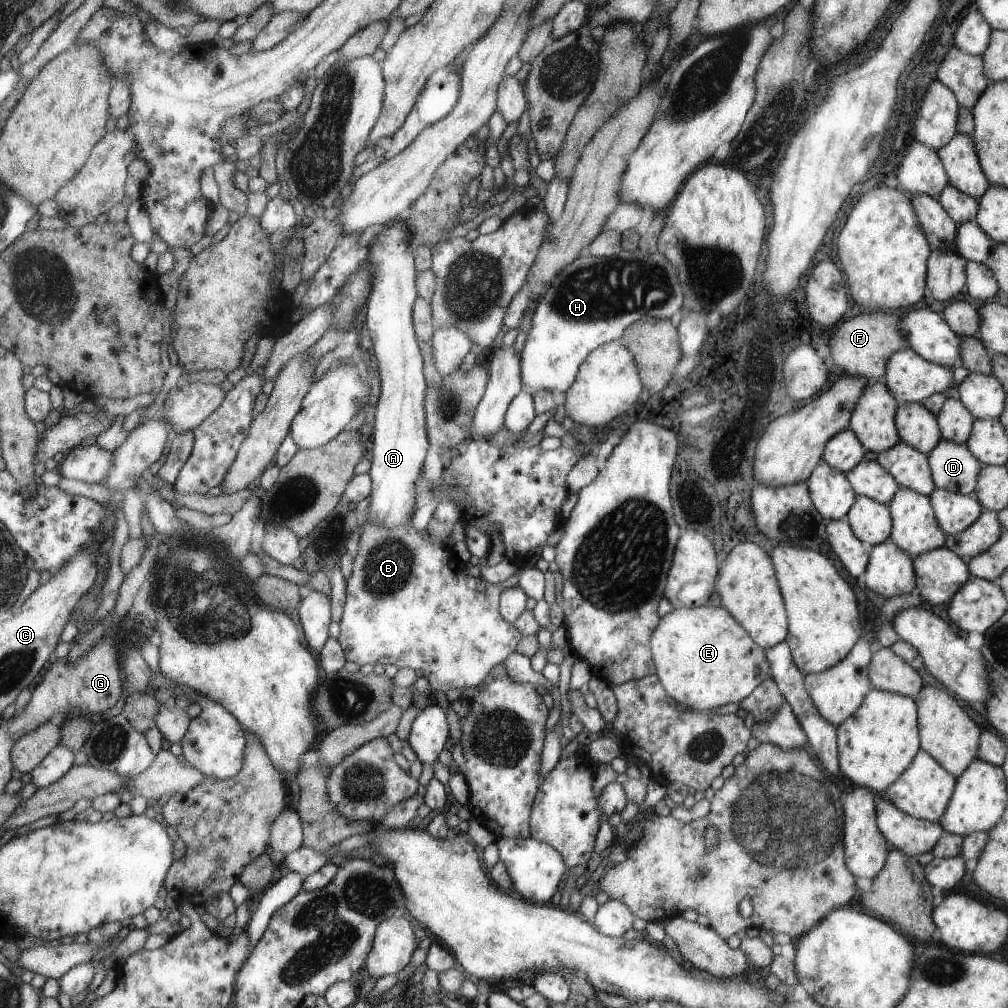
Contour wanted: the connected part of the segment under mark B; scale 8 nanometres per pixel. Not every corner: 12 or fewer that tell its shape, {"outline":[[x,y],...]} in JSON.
{"outline":[[409,518],[367,519],[344,659],[475,687],[521,633],[517,572],[469,578]]}

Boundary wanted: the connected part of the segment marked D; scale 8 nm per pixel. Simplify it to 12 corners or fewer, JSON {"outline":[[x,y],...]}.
{"outline":[[964,443],[927,454],[937,489],[972,495],[983,465]]}

